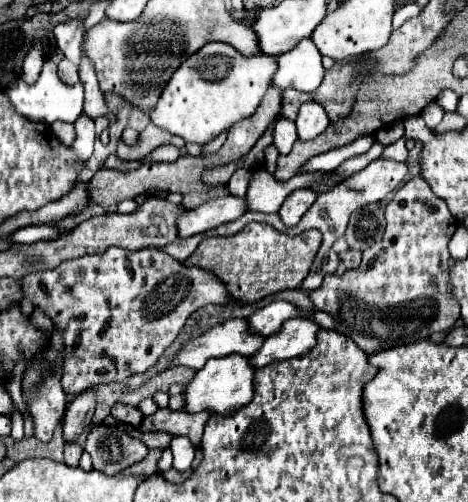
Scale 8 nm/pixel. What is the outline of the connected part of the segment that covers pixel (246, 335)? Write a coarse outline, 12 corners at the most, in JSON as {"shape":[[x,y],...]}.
{"shape":[[231,318],[187,342],[175,364],[251,356],[263,346],[245,318]]}

